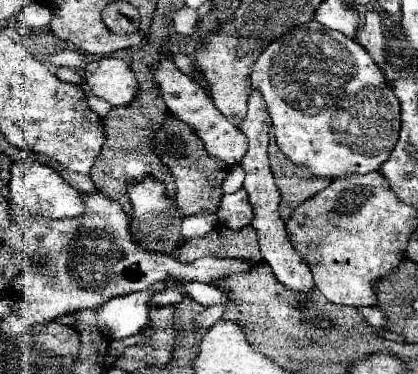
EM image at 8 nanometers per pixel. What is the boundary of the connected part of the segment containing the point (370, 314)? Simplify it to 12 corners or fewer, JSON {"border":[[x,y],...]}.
{"border":[[358,307],[364,319],[376,327],[384,327],[384,315],[376,307]]}

